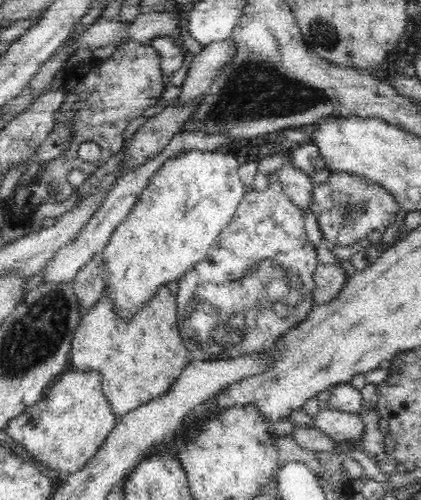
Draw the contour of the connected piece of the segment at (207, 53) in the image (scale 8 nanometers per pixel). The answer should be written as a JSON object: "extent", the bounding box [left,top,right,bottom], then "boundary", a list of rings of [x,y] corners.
{"extent":[171,39,235,106],"boundary":[[[231,39],[205,45],[193,56],[189,68],[185,68],[182,91],[171,105],[188,106],[193,100],[200,99],[212,85],[218,72],[222,72],[221,69],[226,64],[231,64],[234,54],[235,43]]]}

